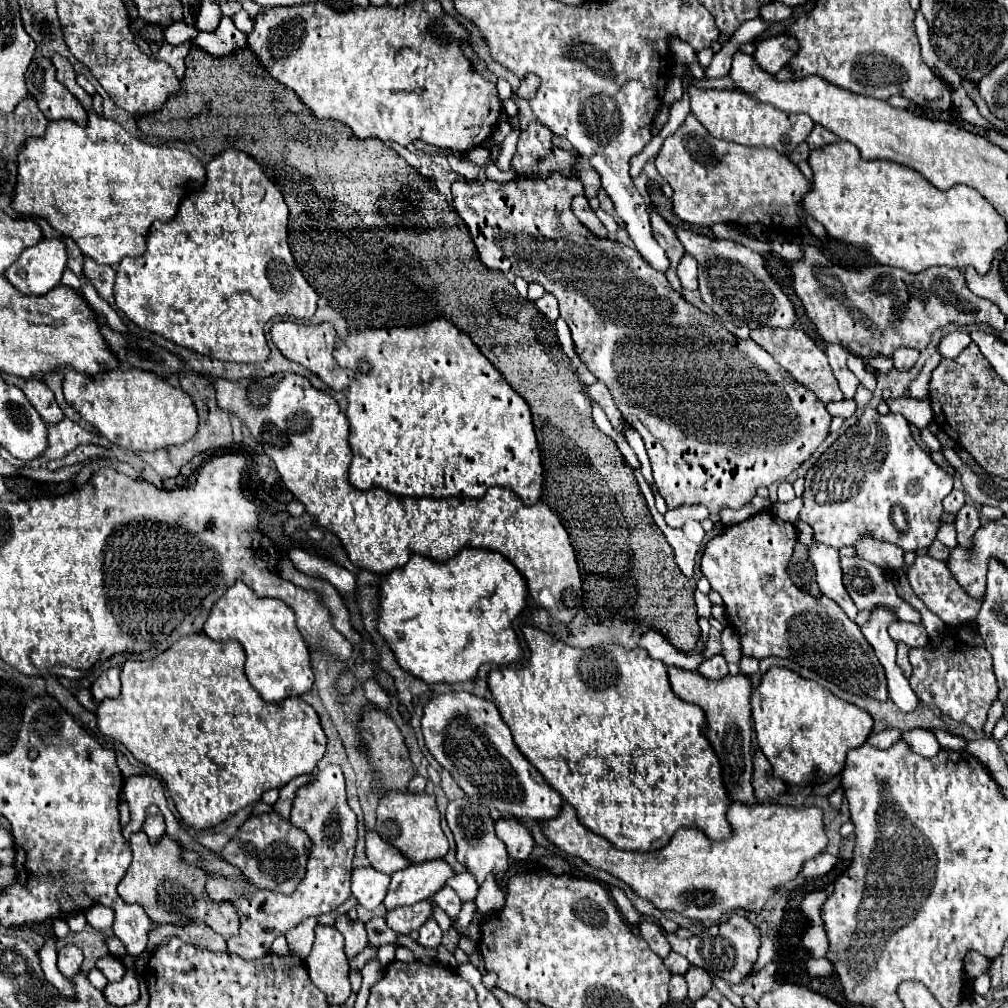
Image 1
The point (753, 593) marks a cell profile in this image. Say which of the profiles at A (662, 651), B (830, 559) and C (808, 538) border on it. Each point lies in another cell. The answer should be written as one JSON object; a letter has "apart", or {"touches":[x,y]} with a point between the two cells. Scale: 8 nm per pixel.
{"A":"apart","B":{"touches":[839,606]},"C":{"touches":[795,531]}}

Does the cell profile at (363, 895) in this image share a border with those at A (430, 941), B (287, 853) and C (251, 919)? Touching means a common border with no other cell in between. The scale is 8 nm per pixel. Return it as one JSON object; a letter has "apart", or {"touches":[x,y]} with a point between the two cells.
{"A":"apart","B":"apart","C":{"touches":[351,881]}}

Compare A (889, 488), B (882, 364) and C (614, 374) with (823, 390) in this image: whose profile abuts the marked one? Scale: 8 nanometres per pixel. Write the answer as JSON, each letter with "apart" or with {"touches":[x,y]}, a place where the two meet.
{"A":"apart","B":"apart","C":{"touches":[788,371]}}

